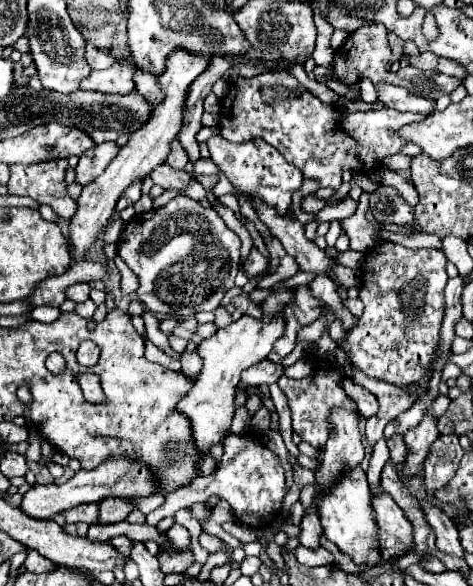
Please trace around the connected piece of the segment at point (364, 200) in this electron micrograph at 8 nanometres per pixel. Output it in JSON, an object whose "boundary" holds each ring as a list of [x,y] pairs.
{"boundary":[[[362,193],[358,202],[358,209],[354,211],[354,215],[340,219],[340,227],[350,237],[350,243],[354,243],[354,251],[368,251],[370,247],[374,247],[372,235],[380,229],[380,225],[376,221],[368,223],[364,219],[366,209],[368,209],[368,193]]]}

